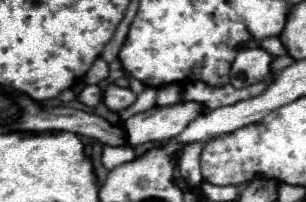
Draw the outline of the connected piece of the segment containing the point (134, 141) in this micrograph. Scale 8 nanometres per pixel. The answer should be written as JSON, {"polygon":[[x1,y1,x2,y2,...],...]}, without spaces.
{"polygon":[[179,102,173,106,155,106,147,112,135,114,123,122,125,144,137,148,147,142,169,140,185,130,201,114,203,104,197,102]]}

